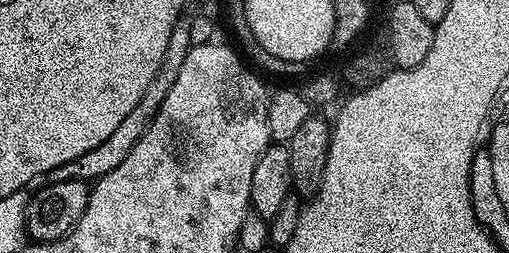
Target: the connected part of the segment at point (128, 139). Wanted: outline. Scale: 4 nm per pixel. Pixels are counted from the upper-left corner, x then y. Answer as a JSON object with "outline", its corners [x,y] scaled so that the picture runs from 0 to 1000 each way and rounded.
{"outline":[[[356,71],[346,83],[342,119],[334,134],[322,237],[314,249],[305,308],[295,324],[293,348],[279,372],[277,395],[255,439],[255,451],[250,451],[240,482],[232,482],[232,514],[224,514],[224,530],[216,530],[216,545],[208,545],[208,561],[200,561],[200,577],[185,577],[185,593],[177,593],[177,609],[169,609],[136,648],[114,656],[98,688],[100,719],[130,719],[132,711],[187,719],[198,711],[208,688],[216,688],[216,672],[224,672],[224,656],[236,652],[248,625],[248,609],[255,609],[255,593],[263,593],[263,561],[271,561],[271,545],[279,545],[279,530],[291,510],[291,490],[305,466],[308,435],[318,419],[318,403],[334,356],[334,340],[342,340],[342,308],[350,308],[350,273],[356,269],[369,194],[375,186],[373,75]]]}

